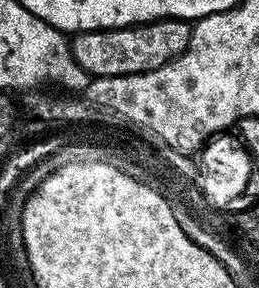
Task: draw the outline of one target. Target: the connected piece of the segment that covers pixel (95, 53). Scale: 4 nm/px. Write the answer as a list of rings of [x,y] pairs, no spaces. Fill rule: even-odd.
[[[152,20],[149,24],[136,24],[130,28],[108,28],[94,32],[79,32],[72,37],[71,47],[75,62],[89,78],[143,74],[167,66],[191,42],[193,24],[187,20]]]

